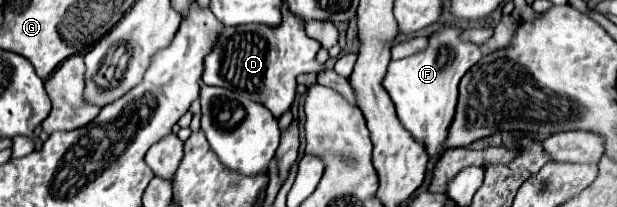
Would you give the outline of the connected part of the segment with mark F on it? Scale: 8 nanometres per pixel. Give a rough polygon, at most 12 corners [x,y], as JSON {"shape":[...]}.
{"shape":[[462,29],[390,61],[398,119],[438,157],[460,79],[482,57]]}

